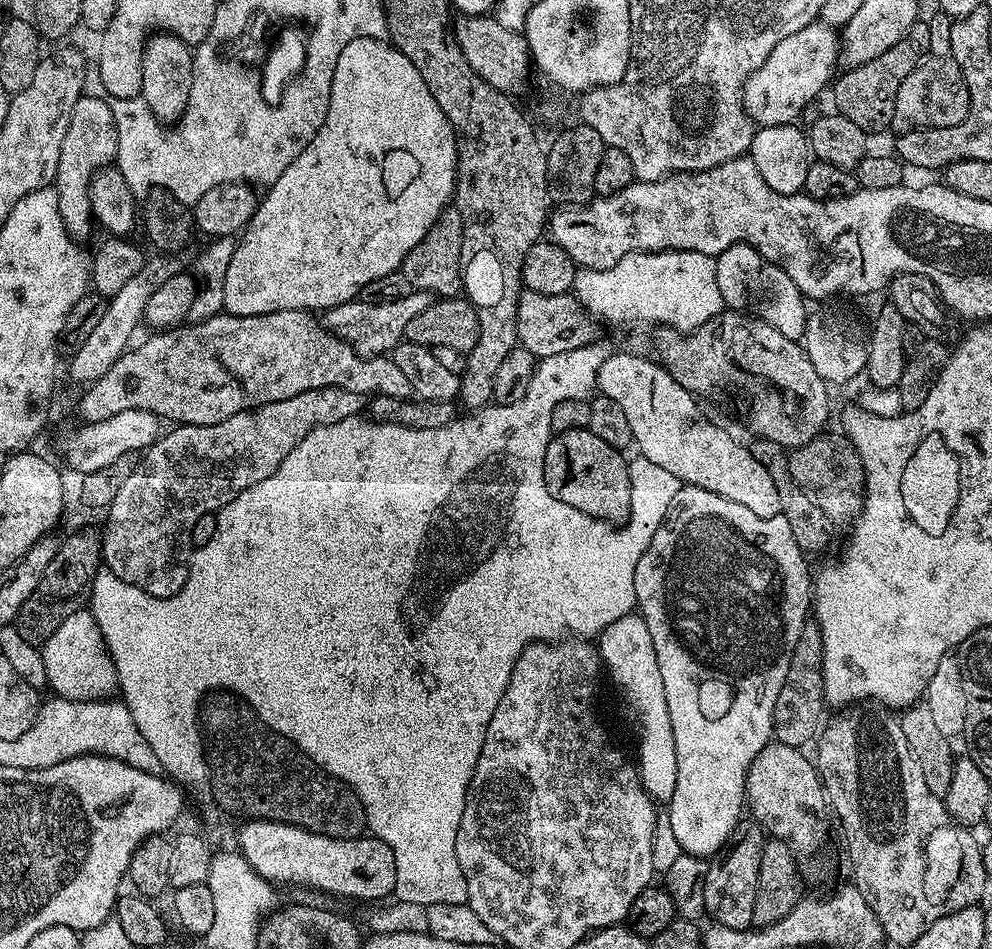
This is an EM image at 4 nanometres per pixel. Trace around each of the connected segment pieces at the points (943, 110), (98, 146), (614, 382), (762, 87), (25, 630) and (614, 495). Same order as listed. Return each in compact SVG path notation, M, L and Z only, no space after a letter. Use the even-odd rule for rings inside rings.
M942 11L936 16L927 17L926 23L930 34L928 50L921 56L920 61L902 78L902 86L898 86L898 98L894 98L894 118L891 127L897 133L918 130L919 128L949 128L958 126L966 118L970 110L972 93L954 54L950 50L948 35L953 17Z
M87 94L81 96L72 111L70 126L66 126L66 138L62 138L62 155L58 158L58 174L54 181L62 222L68 235L77 242L84 242L94 229L90 202L92 178L101 168L107 168L115 161L117 150L118 138L111 103Z
M632 352L609 353L602 366L599 367L596 379L599 393L616 402L625 412L625 417L629 420L633 443L639 455L653 462L654 466L659 466L662 470L674 474L682 484L696 485L700 489L720 494L732 502L738 502L758 515L758 518L772 520L780 515L781 498L774 484L774 478L767 473L766 466L758 462L751 449L747 445L742 446L742 442L737 437L730 435L727 430L714 425L710 419L706 418L696 403L695 395L675 383L667 368L655 359L652 360Z
M823 22L806 26L798 30L798 34L790 34L790 38L782 38L782 42L770 50L766 62L748 75L740 90L744 109L752 123L762 128L797 123L804 107L827 84L829 87L838 68L839 50L837 29Z
M76 532L73 536L60 540L58 554L46 566L42 578L38 582L34 594L22 602L22 610L18 610L14 621L18 634L26 638L26 642L42 646L70 618L70 614L81 611L89 603L92 594L92 579L95 578L102 564L102 540L92 532Z
M587 427L566 430L553 435L548 442L544 481L555 500L574 506L576 512L592 516L595 520L623 522L632 512L629 461L624 460L624 456L621 449L606 446L606 442Z

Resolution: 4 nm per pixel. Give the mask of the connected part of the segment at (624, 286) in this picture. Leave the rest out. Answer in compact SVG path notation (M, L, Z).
M635 252L623 256L614 266L601 272L577 271L574 295L589 316L601 321L604 319L608 324L652 323L655 326L671 326L685 334L710 322L726 308L722 294L718 294L715 259L697 252Z

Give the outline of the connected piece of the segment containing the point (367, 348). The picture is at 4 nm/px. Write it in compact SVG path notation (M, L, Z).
M419 290L410 291L396 300L379 300L376 304L357 298L327 309L323 313L322 320L332 335L345 340L359 356L383 356L391 353L400 343L406 325L417 314L422 314L422 310L426 310L426 306L430 306L433 299L431 292Z

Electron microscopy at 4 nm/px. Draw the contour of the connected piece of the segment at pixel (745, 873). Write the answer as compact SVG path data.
M755 822L746 824L739 829L735 843L715 861L717 864L713 863L709 867L708 877L704 883L704 910L709 917L713 916L716 924L748 930L753 927L754 894L758 890L758 868L762 866L766 832Z

